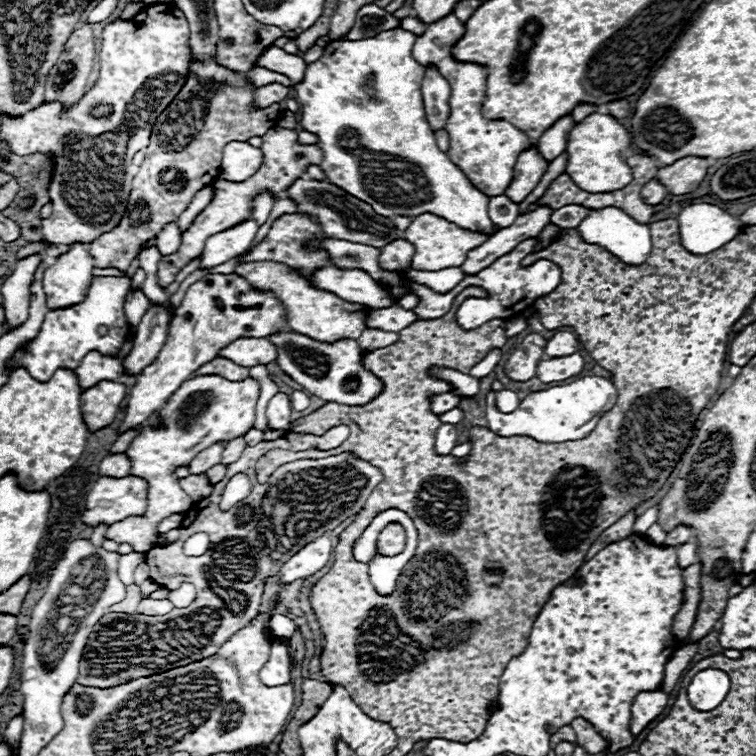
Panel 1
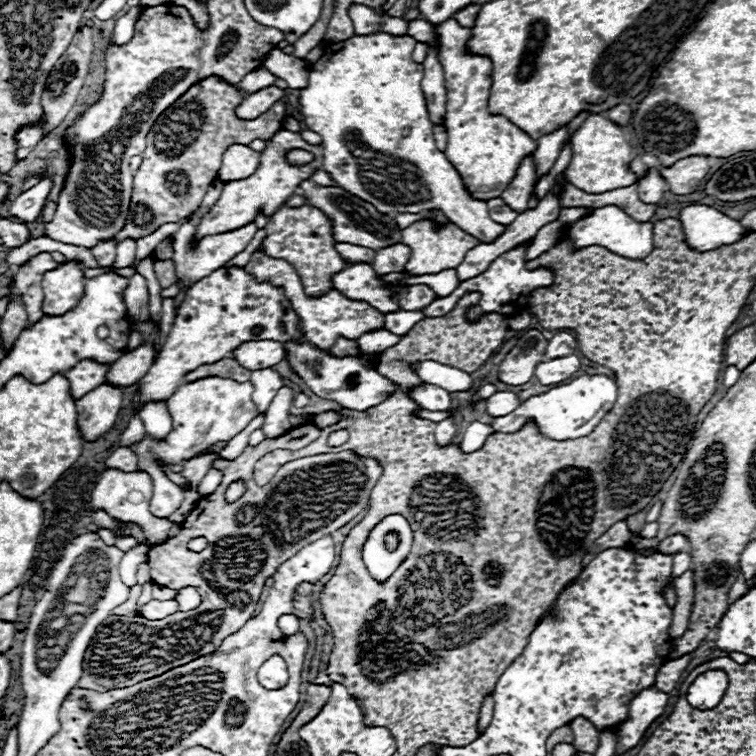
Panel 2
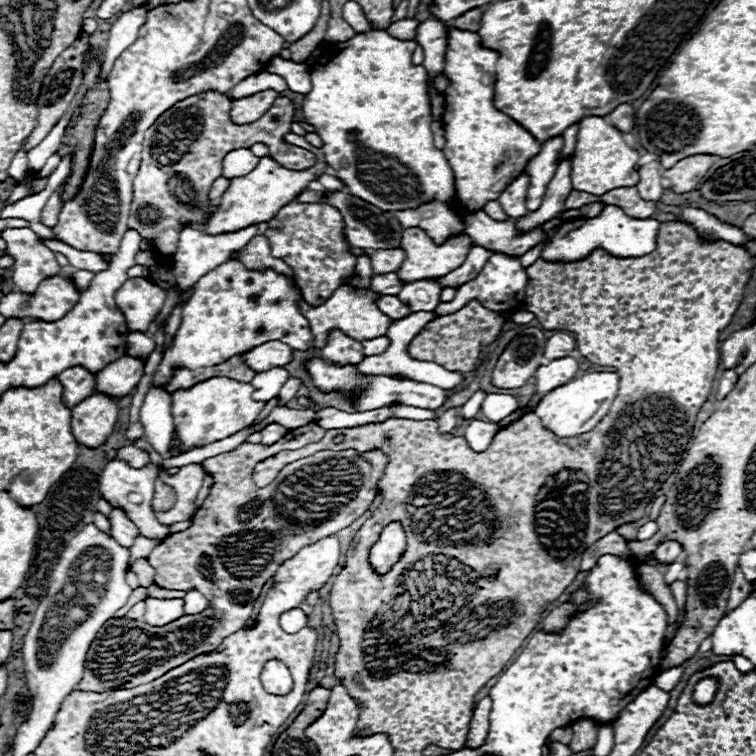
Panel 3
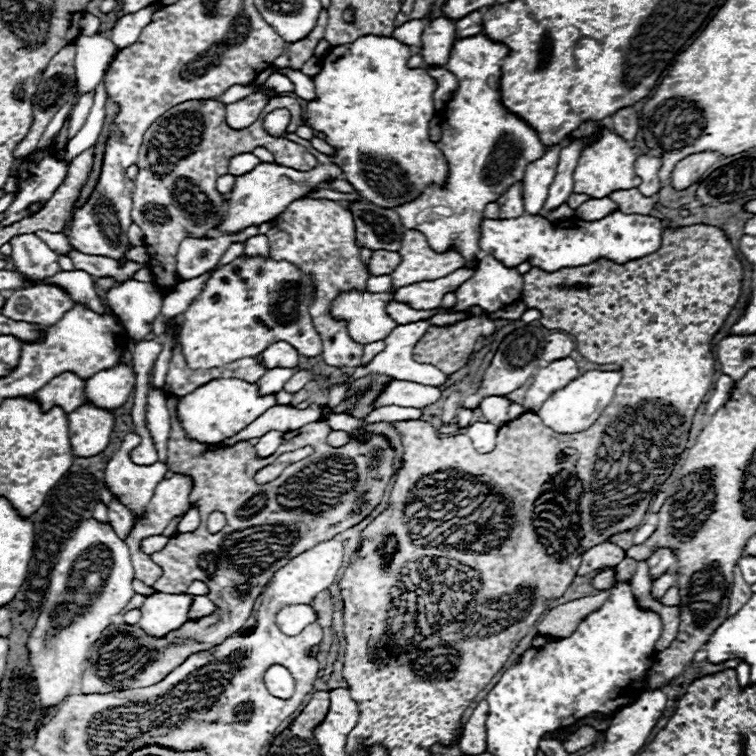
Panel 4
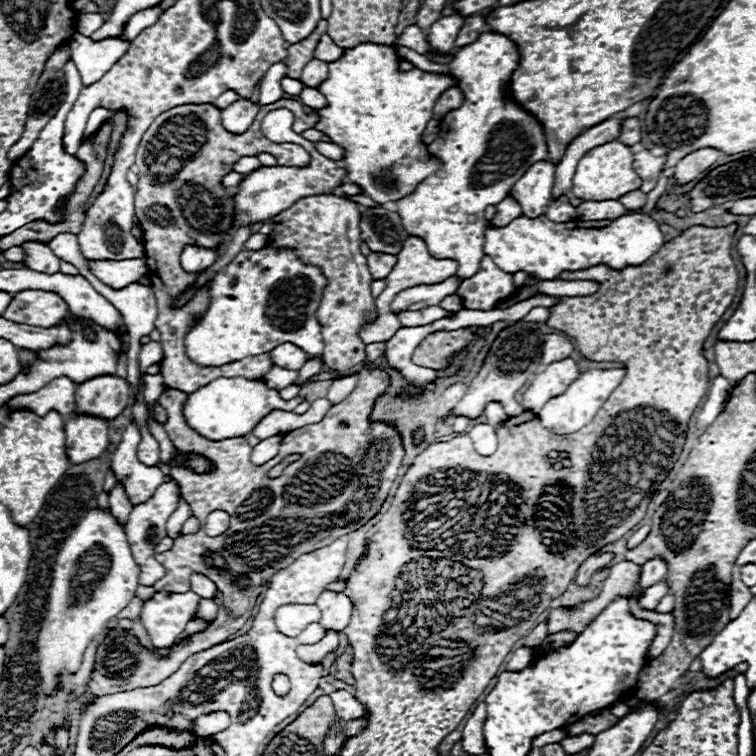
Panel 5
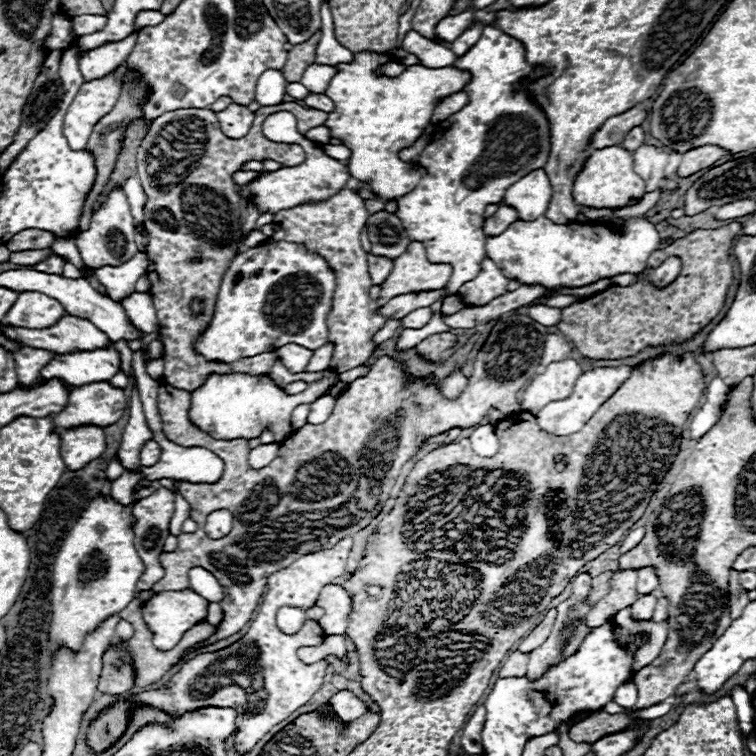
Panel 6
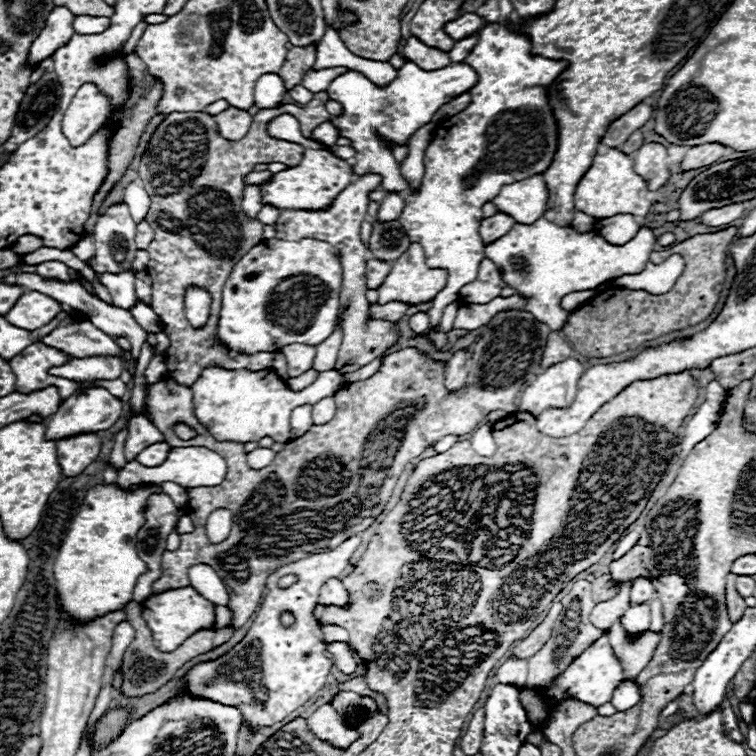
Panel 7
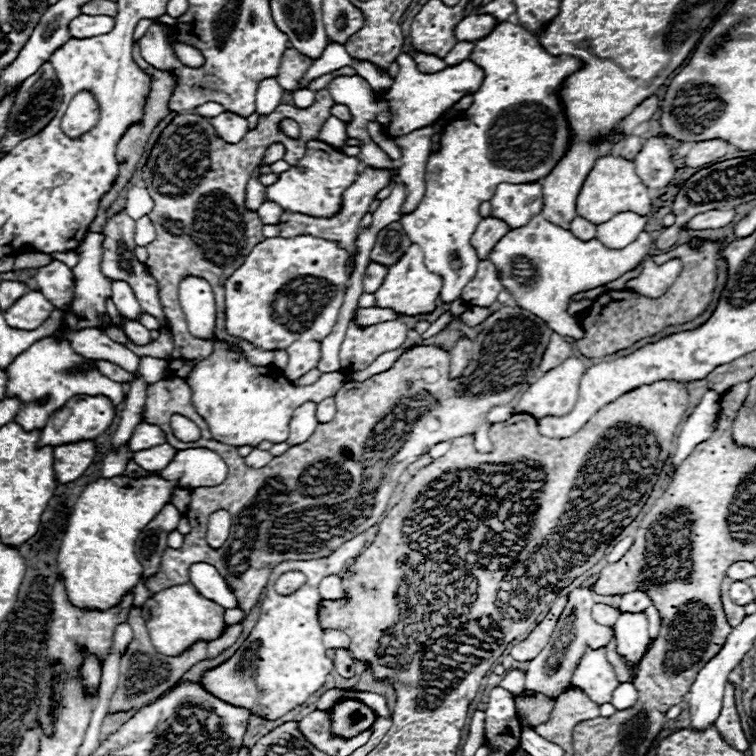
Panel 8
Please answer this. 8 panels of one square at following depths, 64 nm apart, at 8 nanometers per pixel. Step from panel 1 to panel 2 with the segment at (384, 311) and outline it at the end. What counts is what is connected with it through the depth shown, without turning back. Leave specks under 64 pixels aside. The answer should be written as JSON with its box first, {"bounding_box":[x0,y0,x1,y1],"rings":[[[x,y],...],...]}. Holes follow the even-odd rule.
{"bounding_box":[384,310,425,334],"rings":[[[396,310],[396,312],[386,312],[384,314],[384,330],[392,334],[406,334],[418,320],[425,318],[421,311]]]}

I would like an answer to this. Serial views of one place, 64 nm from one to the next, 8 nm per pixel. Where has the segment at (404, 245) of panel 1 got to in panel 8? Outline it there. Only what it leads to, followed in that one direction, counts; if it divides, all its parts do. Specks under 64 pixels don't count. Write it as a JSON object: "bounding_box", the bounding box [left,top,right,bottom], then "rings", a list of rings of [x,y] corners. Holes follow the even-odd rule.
{"bounding_box":[362,262,388,292],"rings":[[[370,262],[366,266],[366,272],[364,272],[364,282],[362,282],[364,284],[364,292],[378,290],[382,280],[384,280],[384,276],[386,276],[386,272],[388,272],[388,266],[378,264],[378,262]]]}

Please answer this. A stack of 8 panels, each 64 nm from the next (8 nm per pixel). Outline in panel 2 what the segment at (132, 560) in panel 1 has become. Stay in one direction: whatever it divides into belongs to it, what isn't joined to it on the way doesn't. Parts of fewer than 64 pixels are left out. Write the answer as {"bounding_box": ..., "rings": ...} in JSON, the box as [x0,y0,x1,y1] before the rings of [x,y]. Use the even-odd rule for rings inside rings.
{"bounding_box":[120,546,148,586],"rings":[[[134,546],[130,552],[124,554],[124,558],[120,562],[120,576],[122,576],[122,582],[126,586],[136,584],[134,570],[138,568],[140,562],[146,562],[146,556],[148,556],[148,546]]]}

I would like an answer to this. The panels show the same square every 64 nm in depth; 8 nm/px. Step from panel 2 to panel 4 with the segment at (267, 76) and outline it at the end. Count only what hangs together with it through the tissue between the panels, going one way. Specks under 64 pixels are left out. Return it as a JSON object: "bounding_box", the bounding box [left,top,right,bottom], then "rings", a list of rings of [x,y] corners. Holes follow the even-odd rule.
{"bounding_box":[218,72,294,104],"rings":[[[272,72],[260,90],[274,90],[278,94],[284,94],[284,92],[292,92],[294,86],[286,76],[282,76],[278,72]],[[252,82],[252,84],[246,84],[246,86],[240,86],[240,84],[236,84],[234,88],[228,88],[218,100],[222,100],[224,104],[232,104],[232,102],[238,102],[238,100],[242,100],[242,98],[246,98],[246,96],[250,96],[252,92],[256,90],[256,82]]]}

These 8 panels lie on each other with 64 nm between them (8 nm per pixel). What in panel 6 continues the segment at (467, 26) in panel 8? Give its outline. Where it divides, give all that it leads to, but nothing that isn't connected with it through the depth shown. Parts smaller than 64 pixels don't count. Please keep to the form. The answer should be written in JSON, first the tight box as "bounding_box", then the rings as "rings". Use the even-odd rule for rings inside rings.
{"bounding_box":[436,12,476,44],"rings":[[[462,12],[456,16],[446,16],[436,24],[436,36],[438,40],[442,40],[444,44],[452,44],[462,30],[466,30],[468,24],[472,24],[476,18],[472,12]]]}

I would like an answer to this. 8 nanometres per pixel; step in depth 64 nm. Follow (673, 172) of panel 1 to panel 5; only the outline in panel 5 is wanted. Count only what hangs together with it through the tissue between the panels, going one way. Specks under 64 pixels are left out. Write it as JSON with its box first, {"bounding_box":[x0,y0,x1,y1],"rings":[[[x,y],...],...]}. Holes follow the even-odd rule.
{"bounding_box":[674,148,720,184],"rings":[[[702,148],[698,152],[690,152],[674,168],[674,180],[676,180],[676,184],[688,184],[688,182],[692,182],[700,172],[704,172],[706,168],[710,168],[718,160],[718,156],[720,156],[720,152],[714,150],[714,148]]]}

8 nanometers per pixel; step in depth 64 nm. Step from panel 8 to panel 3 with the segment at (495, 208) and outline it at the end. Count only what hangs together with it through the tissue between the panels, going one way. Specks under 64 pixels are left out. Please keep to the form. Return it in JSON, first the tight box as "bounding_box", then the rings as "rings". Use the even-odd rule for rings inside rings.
{"bounding_box":[526,134,564,212],"rings":[[[562,134],[560,136],[552,136],[550,140],[540,144],[540,152],[528,162],[528,166],[526,166],[528,172],[530,172],[530,192],[526,196],[528,212],[538,210],[538,206],[542,204],[546,186],[548,186],[548,182],[552,180],[552,176],[556,172],[562,144],[564,144]]]}

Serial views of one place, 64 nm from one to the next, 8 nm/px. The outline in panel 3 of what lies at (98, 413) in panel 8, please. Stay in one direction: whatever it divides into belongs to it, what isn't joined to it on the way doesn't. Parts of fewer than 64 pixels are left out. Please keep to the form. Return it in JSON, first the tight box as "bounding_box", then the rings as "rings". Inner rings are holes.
{"bounding_box":[96,356,144,398],"rings":[[[122,356],[116,362],[108,364],[104,370],[98,372],[96,378],[96,392],[106,392],[110,396],[122,398],[126,396],[144,376],[144,360],[134,356]]]}

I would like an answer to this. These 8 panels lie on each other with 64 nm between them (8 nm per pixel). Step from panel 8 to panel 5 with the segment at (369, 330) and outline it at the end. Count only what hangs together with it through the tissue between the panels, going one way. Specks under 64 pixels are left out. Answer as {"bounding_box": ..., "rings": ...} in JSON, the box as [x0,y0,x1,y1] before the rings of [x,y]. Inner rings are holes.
{"bounding_box":[268,196,374,370],"rings":[[[308,196],[292,204],[288,210],[272,218],[272,232],[268,234],[272,248],[288,248],[304,264],[314,264],[326,278],[326,288],[318,308],[318,322],[324,336],[324,364],[332,370],[350,370],[366,358],[366,344],[358,338],[358,328],[374,310],[370,294],[372,276],[368,272],[366,256],[360,252],[360,208],[356,202],[340,196]]]}

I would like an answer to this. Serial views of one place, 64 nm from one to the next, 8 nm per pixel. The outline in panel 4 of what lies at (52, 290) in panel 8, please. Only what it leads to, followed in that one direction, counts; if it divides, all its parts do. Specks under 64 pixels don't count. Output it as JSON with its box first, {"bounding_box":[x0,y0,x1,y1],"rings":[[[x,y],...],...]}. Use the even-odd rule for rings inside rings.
{"bounding_box":[10,234,60,280],"rings":[[[20,234],[10,240],[16,272],[26,280],[44,280],[60,272],[56,252],[36,234]]]}

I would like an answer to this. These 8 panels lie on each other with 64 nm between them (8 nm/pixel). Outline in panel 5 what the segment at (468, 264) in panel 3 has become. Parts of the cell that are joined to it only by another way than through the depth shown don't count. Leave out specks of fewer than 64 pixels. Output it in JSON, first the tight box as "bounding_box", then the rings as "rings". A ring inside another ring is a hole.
{"bounding_box":[392,276,462,312],"rings":[[[450,276],[438,284],[420,284],[420,286],[406,288],[396,294],[396,298],[392,302],[392,310],[396,312],[402,308],[428,308],[428,306],[440,304],[442,298],[456,292],[460,282],[462,280],[458,280],[456,276]]]}

